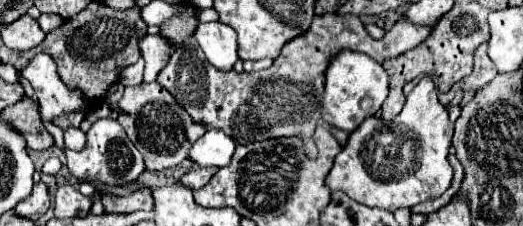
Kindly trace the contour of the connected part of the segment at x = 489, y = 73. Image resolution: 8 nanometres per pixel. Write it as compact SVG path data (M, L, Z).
M481 43L477 47L477 51L475 51L475 69L473 69L473 75L465 77L449 93L438 93L439 101L442 105L448 106L457 91L463 91L463 93L473 91L473 93L477 93L479 89L489 85L495 77L497 77L497 69L493 67L493 61L487 57L487 43Z

